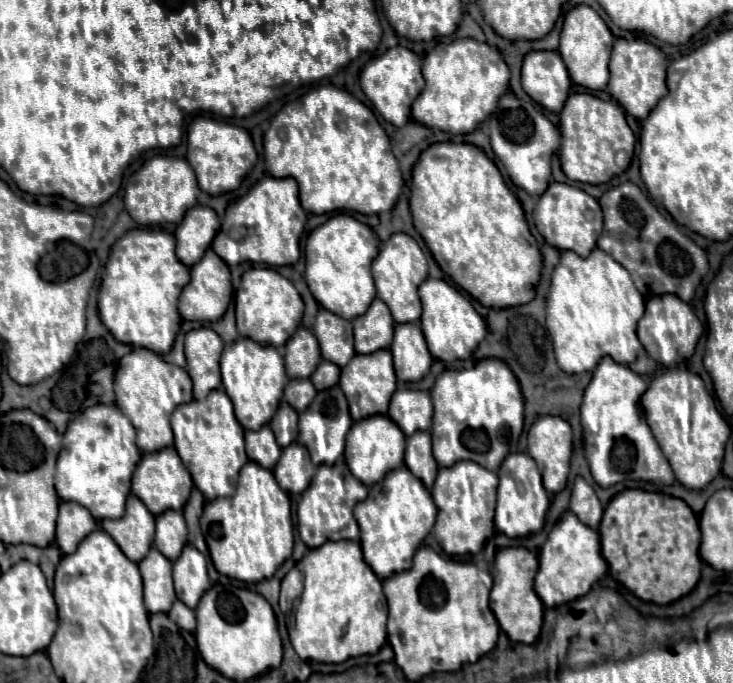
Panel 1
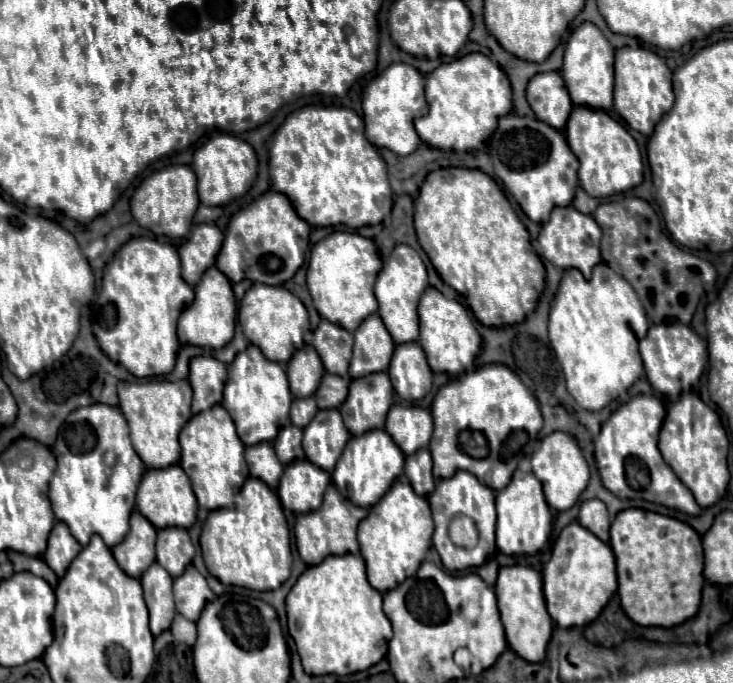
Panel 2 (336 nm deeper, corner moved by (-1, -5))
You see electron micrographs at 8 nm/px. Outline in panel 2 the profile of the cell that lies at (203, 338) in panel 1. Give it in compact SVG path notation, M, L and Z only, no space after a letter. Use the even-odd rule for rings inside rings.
M199 355L189 363L189 383L193 387L193 413L211 409L223 399L227 367L215 357Z

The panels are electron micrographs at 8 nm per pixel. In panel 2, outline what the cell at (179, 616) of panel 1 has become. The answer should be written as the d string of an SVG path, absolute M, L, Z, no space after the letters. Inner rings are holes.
M175 615L175 621L171 625L171 633L177 641L185 643L185 645L193 645L197 639L197 625L193 621L187 621L183 615Z

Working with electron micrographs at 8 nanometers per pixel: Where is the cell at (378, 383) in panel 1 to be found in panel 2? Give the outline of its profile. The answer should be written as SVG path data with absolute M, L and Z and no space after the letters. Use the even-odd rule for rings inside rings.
M371 373L367 377L351 379L347 401L339 411L351 435L359 435L371 429L383 429L391 401L393 385L387 373Z

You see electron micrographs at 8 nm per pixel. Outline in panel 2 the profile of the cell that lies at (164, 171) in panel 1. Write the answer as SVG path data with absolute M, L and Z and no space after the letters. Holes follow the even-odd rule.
M173 165L147 177L131 197L131 213L135 221L155 235L167 237L187 237L197 205L199 197L195 193L195 173L187 165Z

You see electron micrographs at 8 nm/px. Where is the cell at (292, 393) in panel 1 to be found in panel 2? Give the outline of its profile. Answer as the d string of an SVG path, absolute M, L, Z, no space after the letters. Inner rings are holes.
M295 397L293 405L291 405L291 423L305 427L311 417L317 413L317 405L315 405L315 397Z

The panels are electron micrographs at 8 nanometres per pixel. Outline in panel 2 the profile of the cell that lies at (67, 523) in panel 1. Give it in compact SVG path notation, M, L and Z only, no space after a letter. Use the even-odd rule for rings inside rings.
M57 521L55 527L51 529L49 547L45 551L47 565L57 573L57 577L63 577L69 563L77 557L79 551L81 551L79 541L75 541L75 537L67 529L67 525L63 525L63 521Z

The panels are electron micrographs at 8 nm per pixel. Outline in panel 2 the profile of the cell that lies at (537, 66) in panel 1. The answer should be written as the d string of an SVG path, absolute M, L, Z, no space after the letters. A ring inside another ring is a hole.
M557 71L537 73L527 85L527 101L535 111L537 119L545 121L555 129L563 129L573 109L563 77Z

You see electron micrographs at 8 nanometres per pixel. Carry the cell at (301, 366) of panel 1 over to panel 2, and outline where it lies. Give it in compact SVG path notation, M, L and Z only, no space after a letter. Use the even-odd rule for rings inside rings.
M305 345L303 349L295 351L295 357L287 363L287 377L291 385L291 393L295 397L309 397L319 387L325 369L315 353L313 345Z

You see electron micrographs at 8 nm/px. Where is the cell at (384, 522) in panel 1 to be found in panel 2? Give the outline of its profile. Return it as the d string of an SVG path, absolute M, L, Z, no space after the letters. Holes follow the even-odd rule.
M399 477L395 485L381 497L377 505L369 509L369 515L359 523L357 541L361 545L361 557L367 563L367 579L379 591L385 593L407 577L413 577L431 547L433 521L431 509L425 497L419 497L407 477Z

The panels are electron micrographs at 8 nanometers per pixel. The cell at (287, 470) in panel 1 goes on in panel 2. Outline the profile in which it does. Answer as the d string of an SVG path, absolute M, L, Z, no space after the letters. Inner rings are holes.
M307 459L293 461L285 467L281 483L277 487L277 495L281 505L295 513L315 511L321 501L331 475L317 465L311 465Z

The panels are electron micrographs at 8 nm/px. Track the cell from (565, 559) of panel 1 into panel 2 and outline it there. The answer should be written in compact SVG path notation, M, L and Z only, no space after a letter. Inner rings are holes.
M577 521L569 523L555 541L549 563L543 567L543 593L551 619L559 627L583 627L601 613L615 591L617 573L611 547L593 533L587 533Z

